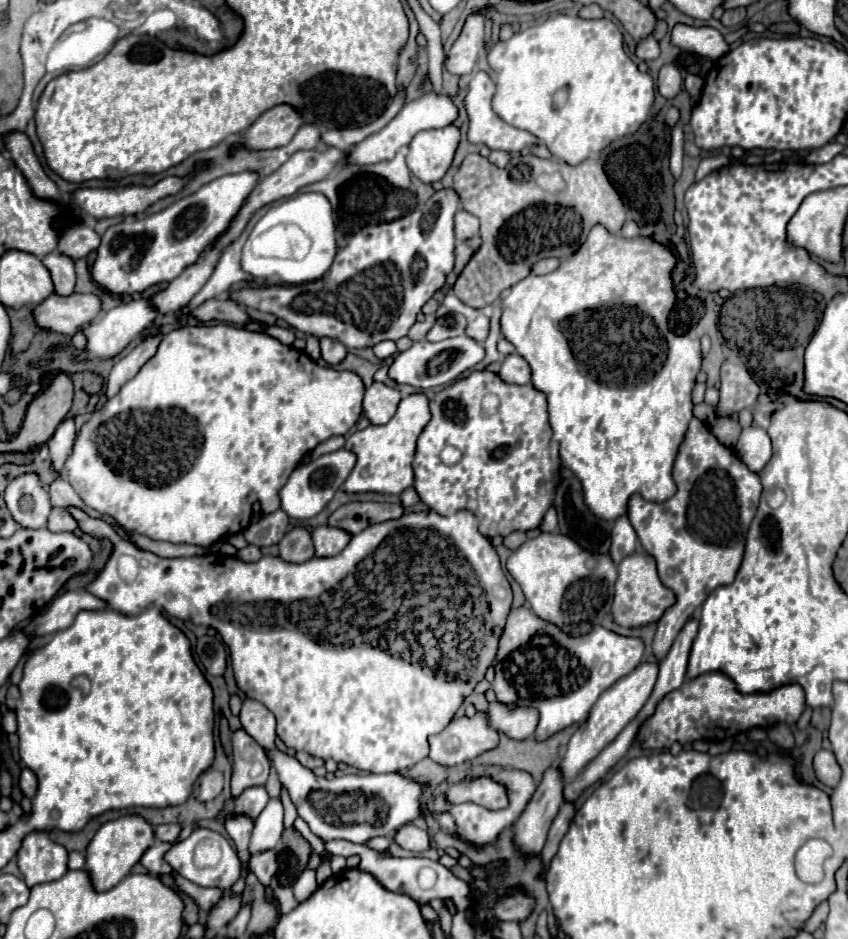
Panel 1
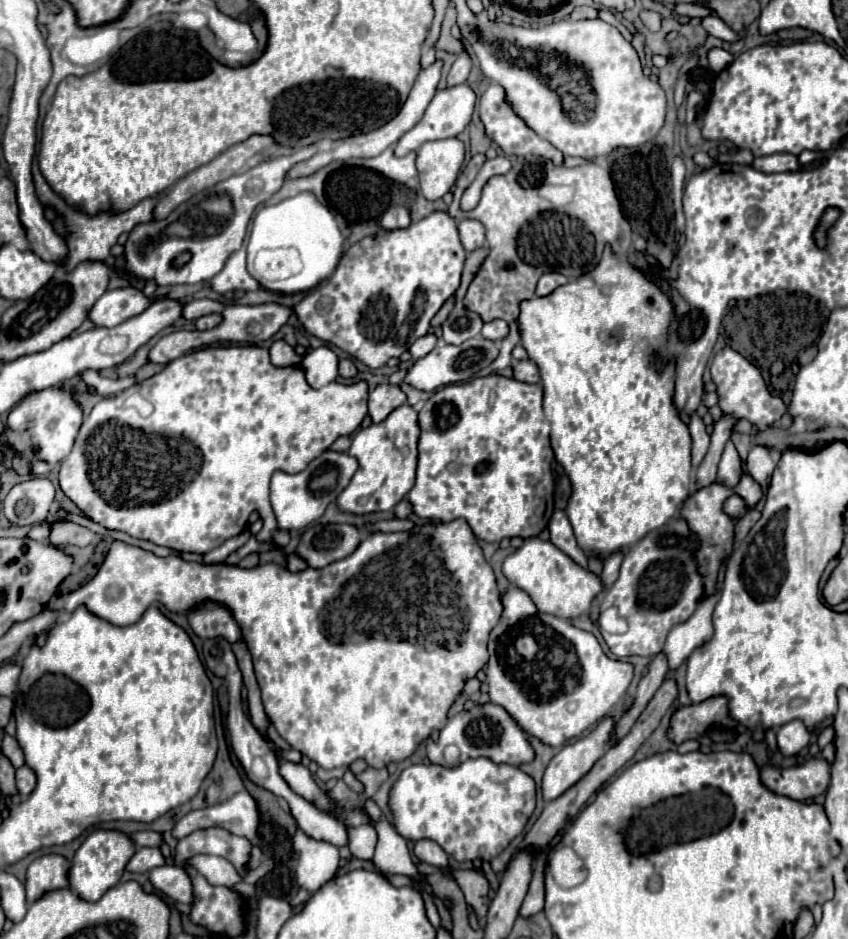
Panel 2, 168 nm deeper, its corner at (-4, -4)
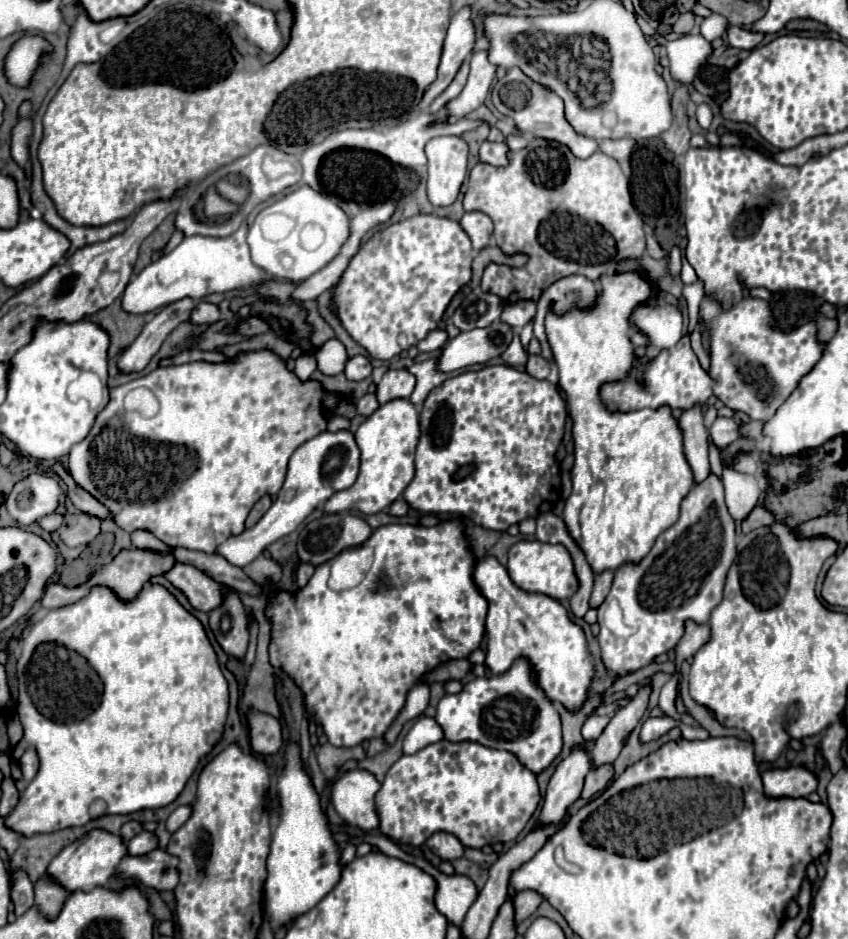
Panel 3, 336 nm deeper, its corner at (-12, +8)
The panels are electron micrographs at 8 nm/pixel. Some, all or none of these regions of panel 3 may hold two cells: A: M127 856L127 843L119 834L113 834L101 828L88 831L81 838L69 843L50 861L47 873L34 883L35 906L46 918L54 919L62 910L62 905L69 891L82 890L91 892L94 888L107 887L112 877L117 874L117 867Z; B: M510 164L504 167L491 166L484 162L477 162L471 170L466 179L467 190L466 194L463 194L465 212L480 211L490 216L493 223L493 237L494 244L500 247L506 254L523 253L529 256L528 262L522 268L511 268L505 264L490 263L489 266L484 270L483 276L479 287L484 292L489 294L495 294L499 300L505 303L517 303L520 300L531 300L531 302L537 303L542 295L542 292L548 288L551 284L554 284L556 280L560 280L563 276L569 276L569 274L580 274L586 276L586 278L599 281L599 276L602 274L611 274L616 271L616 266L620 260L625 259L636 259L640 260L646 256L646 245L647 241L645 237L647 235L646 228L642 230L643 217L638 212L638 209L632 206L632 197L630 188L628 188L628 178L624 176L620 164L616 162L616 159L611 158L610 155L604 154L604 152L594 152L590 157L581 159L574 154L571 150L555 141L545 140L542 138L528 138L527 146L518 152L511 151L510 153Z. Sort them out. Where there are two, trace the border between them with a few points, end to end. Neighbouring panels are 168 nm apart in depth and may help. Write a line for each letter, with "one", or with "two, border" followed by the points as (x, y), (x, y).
A: two, border (46, 874), (49, 874), (68, 891)
B: one

